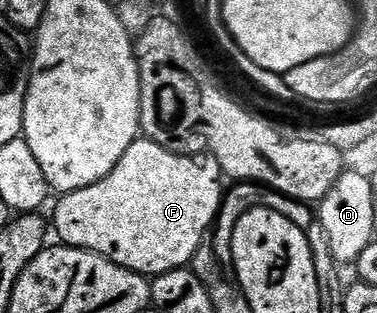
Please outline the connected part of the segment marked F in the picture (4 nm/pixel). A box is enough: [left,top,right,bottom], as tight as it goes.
[51,136,223,276]

